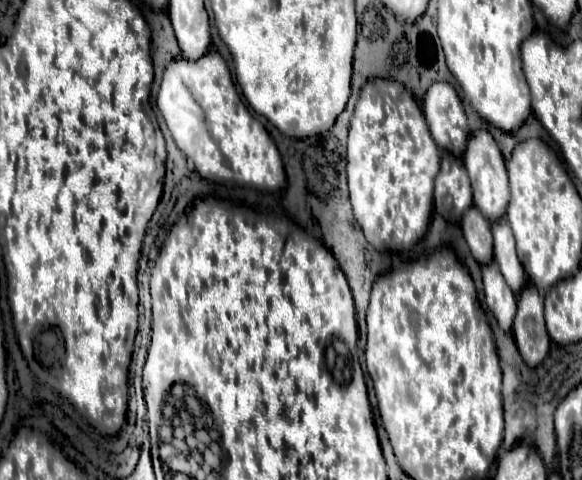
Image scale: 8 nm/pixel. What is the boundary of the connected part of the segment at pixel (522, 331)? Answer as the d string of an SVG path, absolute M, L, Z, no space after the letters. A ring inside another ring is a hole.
M527 283L525 291L517 297L513 337L523 361L529 367L539 367L545 361L551 341L543 321L543 299L531 283Z

